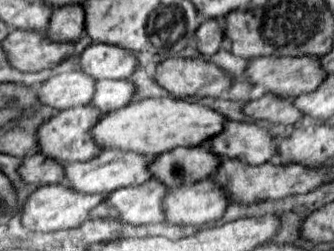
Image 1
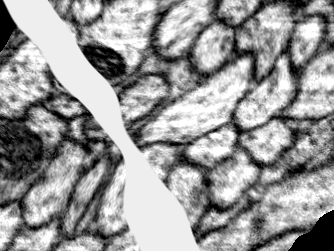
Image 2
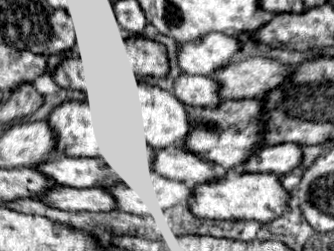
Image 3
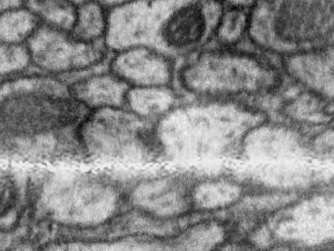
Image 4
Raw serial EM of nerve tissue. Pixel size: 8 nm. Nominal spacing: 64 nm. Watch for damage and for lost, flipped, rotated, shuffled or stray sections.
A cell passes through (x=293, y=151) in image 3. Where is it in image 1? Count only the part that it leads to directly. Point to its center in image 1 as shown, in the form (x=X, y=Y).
(x=37, y=172)

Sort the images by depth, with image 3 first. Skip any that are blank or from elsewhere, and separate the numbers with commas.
3, 4, 1, 2

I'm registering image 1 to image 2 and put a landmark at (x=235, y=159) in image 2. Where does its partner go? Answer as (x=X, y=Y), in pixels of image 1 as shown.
(x=167, y=199)

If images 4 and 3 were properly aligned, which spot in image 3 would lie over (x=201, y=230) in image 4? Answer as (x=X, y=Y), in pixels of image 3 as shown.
(x=122, y=233)

